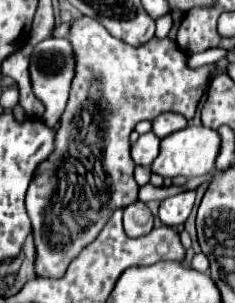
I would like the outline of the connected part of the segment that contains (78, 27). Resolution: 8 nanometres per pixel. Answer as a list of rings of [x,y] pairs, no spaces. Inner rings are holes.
[[[87,16],[72,22],[69,41],[75,57],[75,77],[55,135],[55,149],[37,167],[27,189],[27,213],[37,249],[35,273],[53,279],[63,277],[69,263],[95,241],[113,209],[137,201],[139,185],[133,179],[135,163],[129,155],[129,135],[135,125],[165,111],[193,119],[213,73],[213,65],[189,69],[187,55],[169,39],[153,37],[141,47],[131,47],[111,37],[97,19]],[[93,89],[97,93],[105,91],[105,133],[101,131],[101,119],[93,117],[97,109],[103,109],[103,101],[89,103],[95,97]]]

